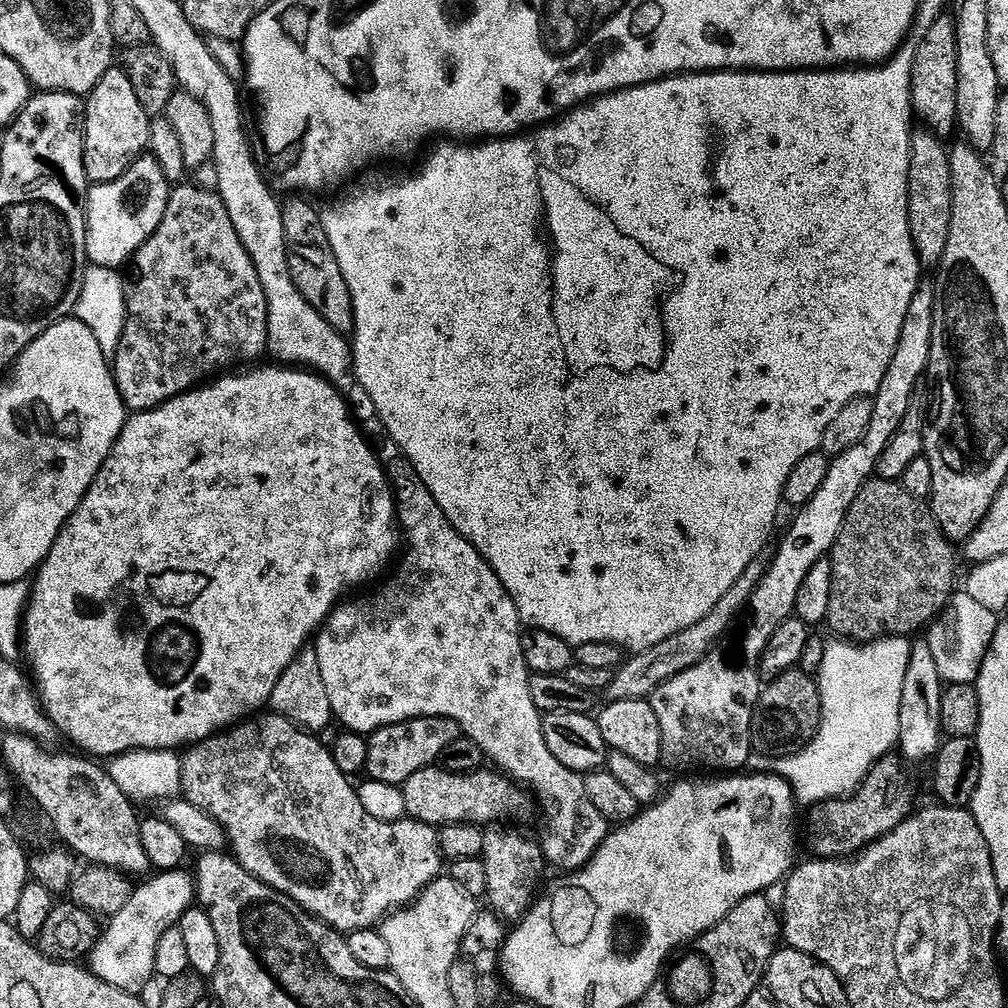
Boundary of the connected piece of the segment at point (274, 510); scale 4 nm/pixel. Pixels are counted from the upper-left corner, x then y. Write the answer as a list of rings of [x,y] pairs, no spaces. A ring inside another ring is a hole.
[[[276,366],[280,368],[256,368],[253,372],[244,372],[241,376],[224,374],[213,379],[207,386],[197,387],[191,392],[184,392],[181,396],[161,404],[159,408],[152,408],[149,412],[135,413],[125,423],[122,434],[116,439],[116,444],[110,454],[104,459],[100,473],[88,487],[84,500],[76,507],[76,513],[68,519],[63,530],[58,534],[47,559],[37,569],[29,595],[29,602],[24,615],[23,635],[26,637],[24,648],[26,656],[30,658],[36,676],[37,693],[40,695],[47,715],[56,724],[57,728],[66,734],[85,755],[94,758],[115,758],[131,751],[145,750],[180,750],[185,746],[200,743],[209,736],[215,736],[243,721],[251,708],[260,708],[267,705],[272,699],[272,691],[282,678],[282,674],[305,651],[304,643],[311,641],[319,629],[324,627],[325,620],[332,615],[334,609],[341,603],[344,588],[356,588],[367,580],[372,580],[380,572],[380,567],[396,552],[396,532],[398,536],[398,505],[394,495],[393,485],[386,475],[386,468],[376,461],[370,445],[364,441],[362,433],[356,429],[348,408],[344,405],[345,397],[341,395],[335,384],[329,382],[323,375],[312,370],[297,370],[292,366]]]

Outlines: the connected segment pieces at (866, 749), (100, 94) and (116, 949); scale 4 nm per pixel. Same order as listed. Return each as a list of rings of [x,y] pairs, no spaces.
[[[896,638],[886,640],[878,640],[863,646],[844,646],[848,648],[831,649],[830,654],[825,655],[822,666],[818,673],[818,687],[820,689],[820,714],[818,717],[818,727],[814,735],[809,739],[808,743],[796,753],[795,756],[786,756],[779,761],[779,775],[783,776],[789,784],[797,801],[800,800],[804,804],[816,804],[815,806],[823,806],[829,802],[847,798],[860,787],[868,778],[868,773],[877,767],[876,764],[888,751],[895,749],[898,744],[898,733],[900,731],[900,699],[902,698],[902,690],[904,689],[904,679],[906,678],[906,670],[908,669],[909,649],[900,648],[901,641]]]
[[[120,66],[109,68],[98,86],[88,93],[82,108],[84,169],[93,185],[114,182],[133,162],[145,155],[150,144],[148,123],[148,112],[142,102],[138,102],[138,94],[134,94],[127,72]]]
[[[164,882],[144,884],[132,896],[124,900],[118,912],[109,917],[108,926],[88,954],[89,972],[103,984],[120,989],[130,996],[140,996],[155,975],[156,952],[162,935],[179,925],[179,920],[188,910],[189,901],[174,901],[168,896],[168,886]]]

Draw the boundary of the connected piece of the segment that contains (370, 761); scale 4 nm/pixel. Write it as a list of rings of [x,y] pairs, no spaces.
[[[410,720],[406,724],[392,724],[389,728],[371,733],[367,741],[367,779],[377,780],[382,784],[403,786],[417,772],[433,767],[449,747],[448,732],[439,726],[444,727],[431,720]]]

